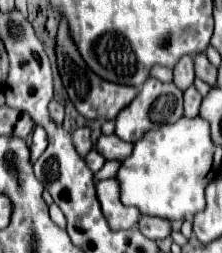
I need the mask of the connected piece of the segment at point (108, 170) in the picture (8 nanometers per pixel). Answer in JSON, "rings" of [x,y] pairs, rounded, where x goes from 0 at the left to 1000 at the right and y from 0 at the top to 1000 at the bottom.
{"rings":[[[482,636],[464,652],[464,668],[446,684],[428,684],[428,708],[455,715],[455,708],[491,708],[491,700],[518,700],[536,684],[536,660],[545,660],[545,636]]]}

